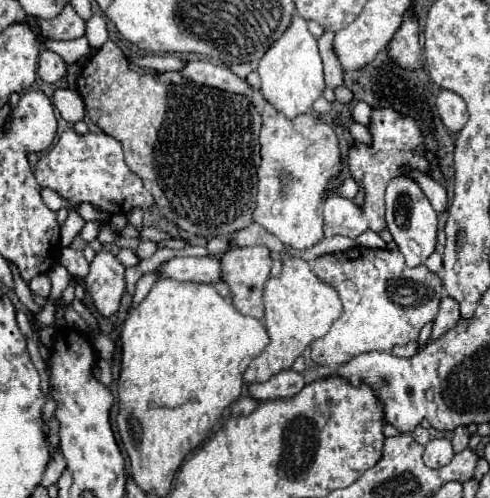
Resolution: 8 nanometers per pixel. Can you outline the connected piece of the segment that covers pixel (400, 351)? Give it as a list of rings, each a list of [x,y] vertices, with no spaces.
[[[411,341],[411,343],[407,343],[407,345],[397,345],[397,347],[393,349],[393,353],[395,353],[397,357],[413,357],[417,351],[419,351],[419,341]]]

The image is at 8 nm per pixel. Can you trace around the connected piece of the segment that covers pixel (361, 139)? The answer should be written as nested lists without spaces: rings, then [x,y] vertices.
[[[359,123],[349,125],[349,133],[355,139],[355,143],[363,143],[363,145],[371,145],[373,143],[373,137],[371,137],[369,129],[363,127],[363,125],[359,125]]]

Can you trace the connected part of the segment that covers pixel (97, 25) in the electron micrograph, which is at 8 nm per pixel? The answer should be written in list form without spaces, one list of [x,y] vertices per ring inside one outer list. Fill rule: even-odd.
[[[93,15],[93,17],[89,19],[89,45],[95,47],[95,49],[99,49],[107,39],[109,39],[109,37],[107,37],[107,27],[105,27],[103,17]]]

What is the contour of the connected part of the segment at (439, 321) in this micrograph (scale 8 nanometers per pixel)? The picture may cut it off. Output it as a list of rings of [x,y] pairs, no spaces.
[[[449,295],[441,299],[441,305],[439,305],[439,313],[433,321],[433,335],[431,339],[437,339],[441,337],[445,331],[449,331],[451,327],[455,327],[455,323],[459,321],[459,303],[455,299],[451,299]]]

